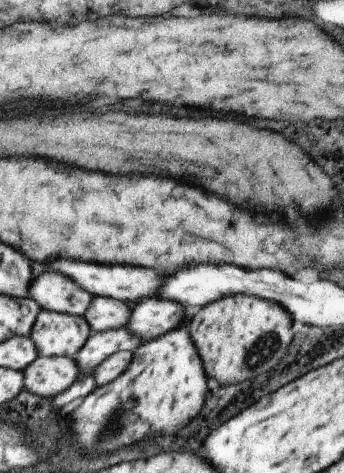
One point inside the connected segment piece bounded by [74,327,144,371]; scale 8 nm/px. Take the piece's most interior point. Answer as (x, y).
(100, 345)

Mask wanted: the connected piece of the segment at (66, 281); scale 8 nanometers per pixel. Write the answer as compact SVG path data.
M54 269L34 278L29 296L41 309L71 315L84 315L94 298L91 292L77 285L69 276Z

